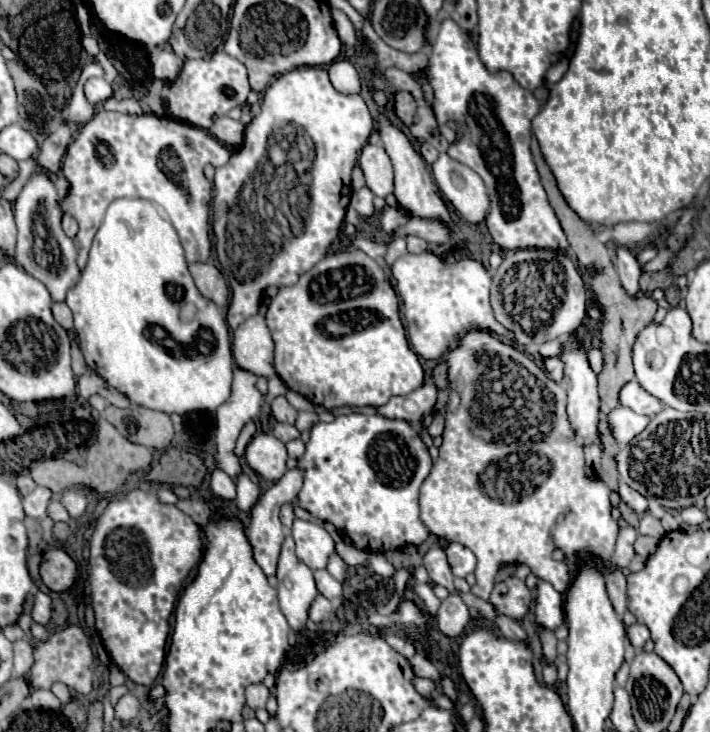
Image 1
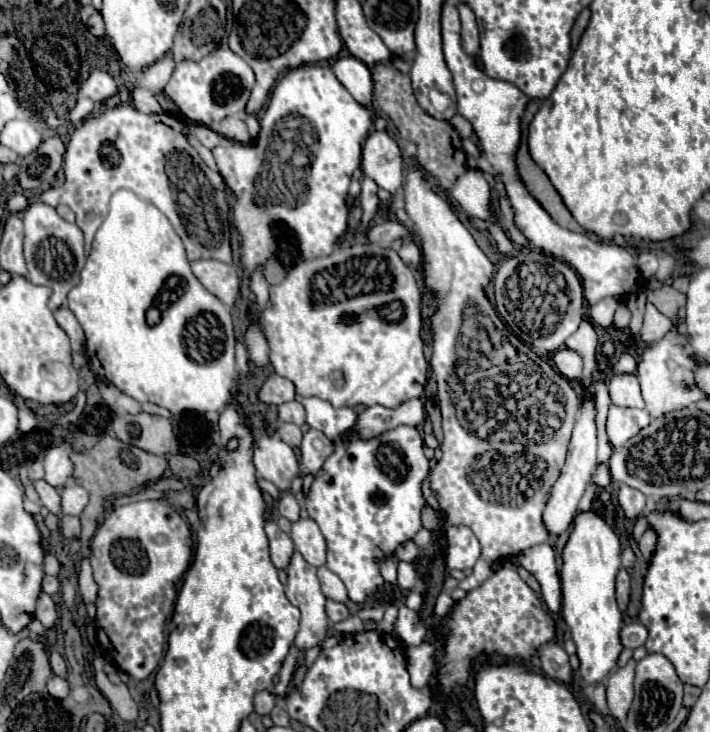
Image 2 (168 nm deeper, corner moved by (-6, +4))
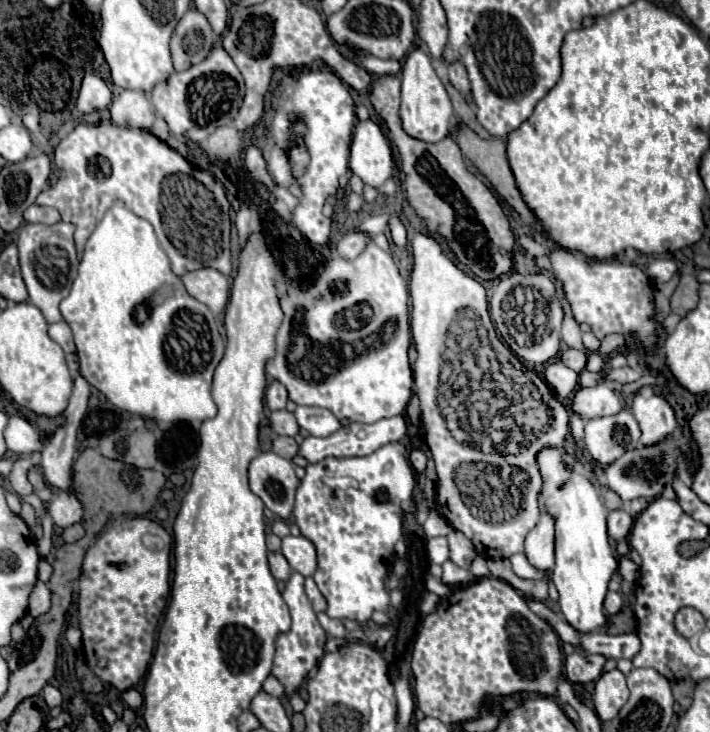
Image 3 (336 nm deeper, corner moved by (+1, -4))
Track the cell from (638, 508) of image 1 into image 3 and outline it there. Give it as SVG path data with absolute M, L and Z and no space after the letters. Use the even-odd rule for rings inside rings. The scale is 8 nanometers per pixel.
M617 508L611 510L607 516L607 532L613 540L625 540L631 532L633 526L633 516L627 512L627 508Z

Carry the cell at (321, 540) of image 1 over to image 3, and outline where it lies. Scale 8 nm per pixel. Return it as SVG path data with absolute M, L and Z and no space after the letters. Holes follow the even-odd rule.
M285 536L283 538L283 556L289 566L303 576L313 576L317 570L317 552L315 544L305 536Z

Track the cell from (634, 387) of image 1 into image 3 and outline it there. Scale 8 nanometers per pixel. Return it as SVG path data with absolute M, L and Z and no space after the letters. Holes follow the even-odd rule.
M605 382L595 388L579 388L573 396L573 412L581 418L591 420L597 416L611 416L625 408L625 400L621 392L611 390Z

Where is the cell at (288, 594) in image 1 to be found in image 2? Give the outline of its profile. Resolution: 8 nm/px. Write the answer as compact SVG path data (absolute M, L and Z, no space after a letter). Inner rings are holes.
M294 552L292 562L290 562L290 566L288 566L286 572L288 572L286 596L288 596L288 600L290 600L294 606L298 606L300 612L302 612L300 630L298 630L298 634L296 634L296 638L294 638L294 646L296 646L300 652L304 652L304 650L310 650L310 648L322 644L324 638L326 638L326 632L328 632L328 616L326 616L326 612L324 612L326 598L324 598L324 594L322 594L322 590L320 590L320 584L318 584L318 578L316 578L316 568L310 566L310 564L302 558L300 552Z

